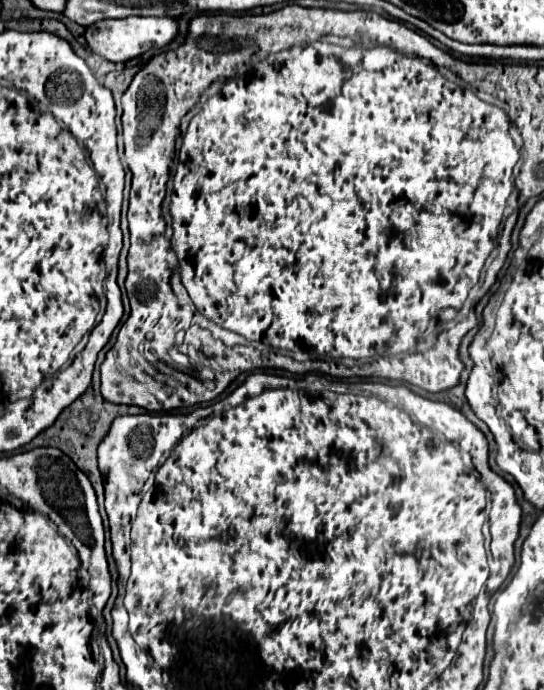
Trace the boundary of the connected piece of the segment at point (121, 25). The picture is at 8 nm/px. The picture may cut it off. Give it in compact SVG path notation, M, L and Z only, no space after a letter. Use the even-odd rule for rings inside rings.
M131 16L131 18L123 18L123 20L101 20L101 22L87 26L87 30L85 30L87 48L93 54L99 54L101 58L105 58L109 62L133 60L133 58L145 54L147 50L167 46L175 36L177 36L177 20L169 18L169 16L165 16L165 18Z

